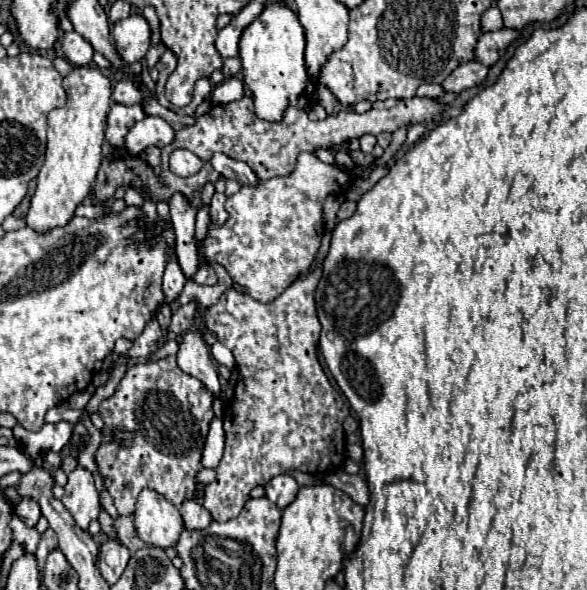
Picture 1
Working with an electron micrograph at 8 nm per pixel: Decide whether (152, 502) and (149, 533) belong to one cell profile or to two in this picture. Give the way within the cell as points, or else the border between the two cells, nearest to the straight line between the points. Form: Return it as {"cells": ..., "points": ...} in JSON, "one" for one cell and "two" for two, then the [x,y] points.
{"cells":"one","points":[[143,512]]}

